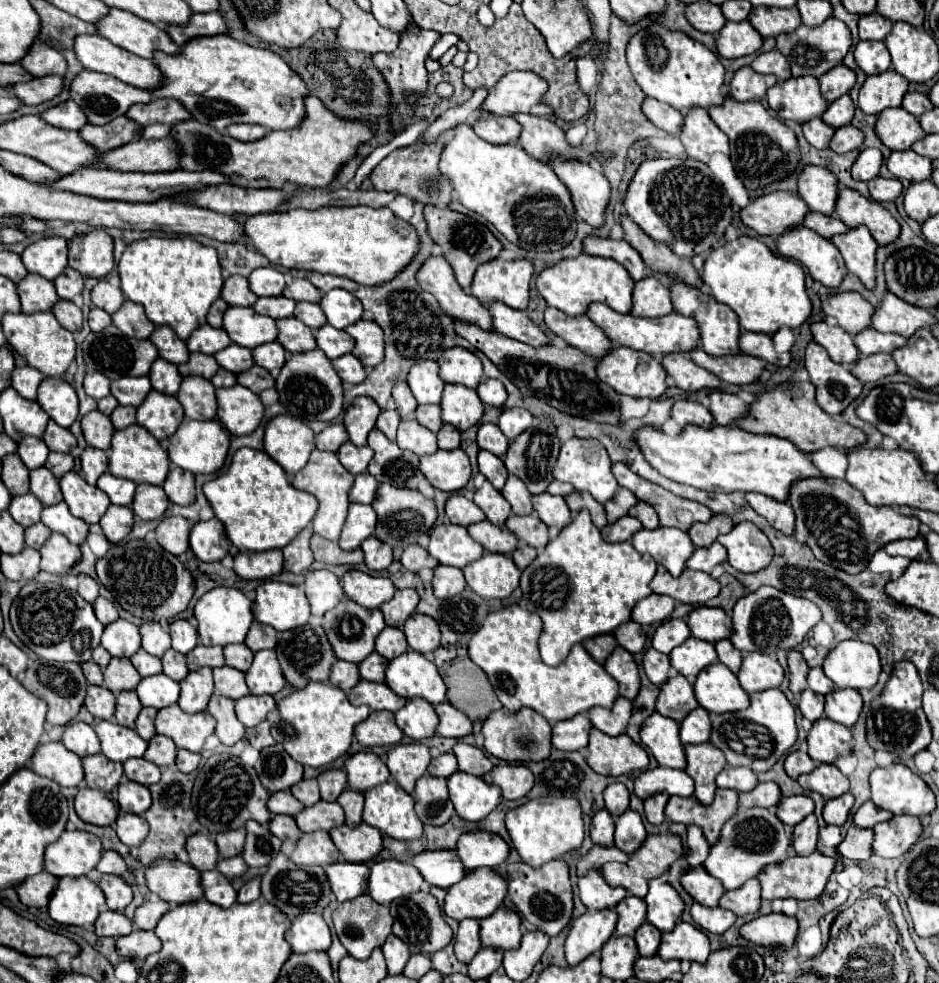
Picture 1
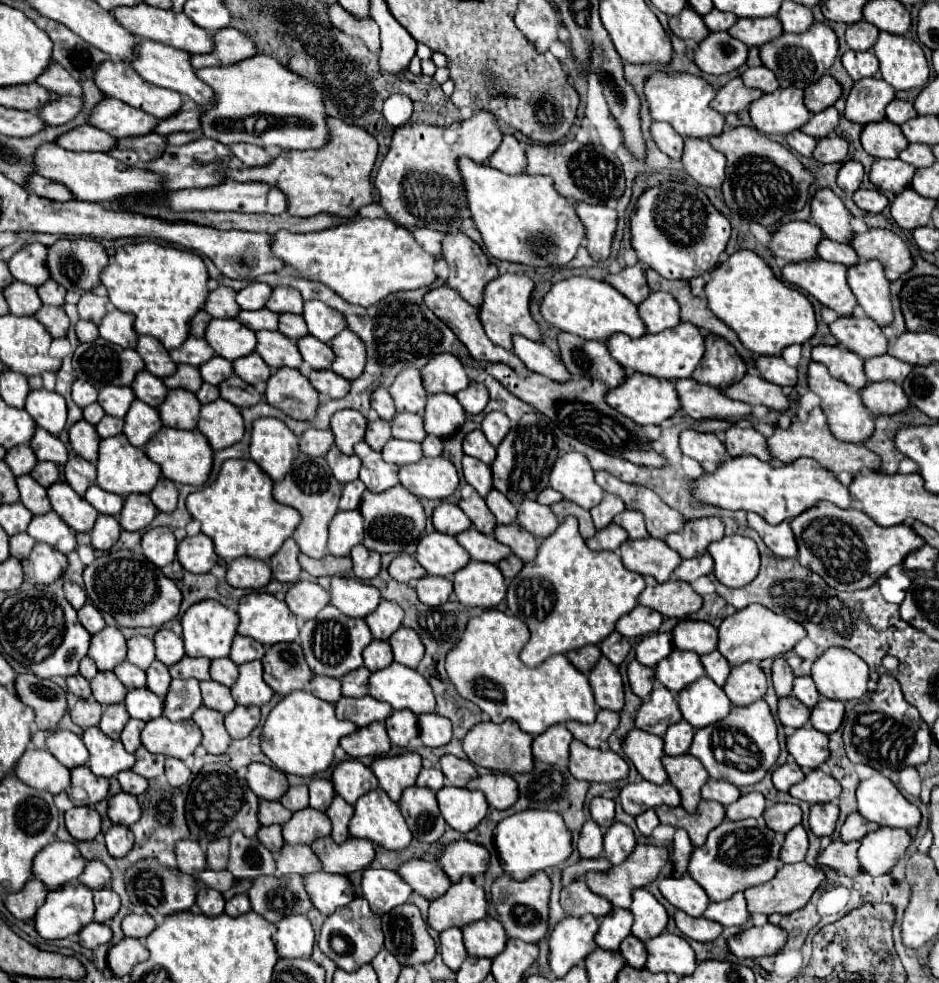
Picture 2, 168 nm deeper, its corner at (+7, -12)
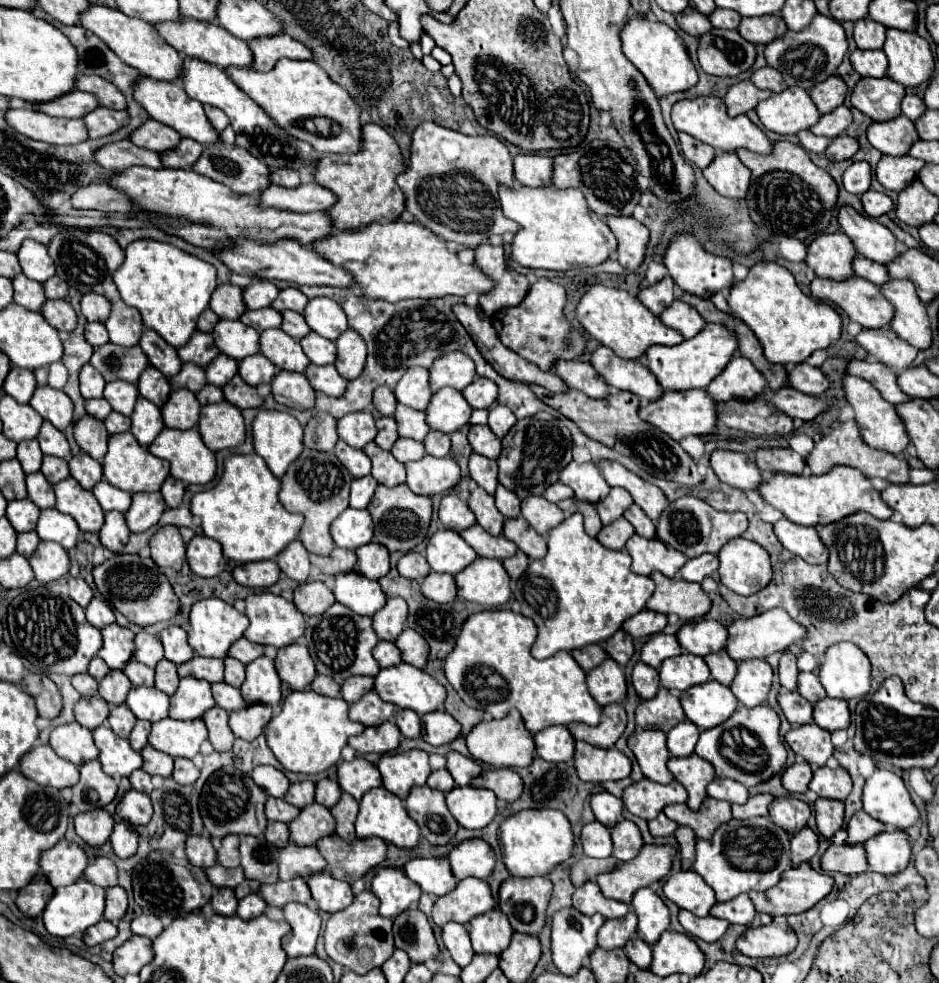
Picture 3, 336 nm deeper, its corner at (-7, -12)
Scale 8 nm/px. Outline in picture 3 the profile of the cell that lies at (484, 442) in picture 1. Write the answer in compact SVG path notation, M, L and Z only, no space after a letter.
M471 425L469 427L469 445L475 453L485 455L489 459L497 459L501 451L501 441L493 435L487 425Z

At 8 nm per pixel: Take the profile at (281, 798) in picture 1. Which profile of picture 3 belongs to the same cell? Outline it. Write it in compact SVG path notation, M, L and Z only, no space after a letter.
M269 797L265 803L265 815L269 821L283 821L283 823L291 823L297 815L299 809L291 807L285 799L277 799L277 797Z

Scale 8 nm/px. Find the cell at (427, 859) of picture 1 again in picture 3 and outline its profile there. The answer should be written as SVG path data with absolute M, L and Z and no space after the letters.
M411 859L405 863L403 871L421 887L423 893L429 893L433 897L441 897L453 891L453 887L457 885L447 859Z

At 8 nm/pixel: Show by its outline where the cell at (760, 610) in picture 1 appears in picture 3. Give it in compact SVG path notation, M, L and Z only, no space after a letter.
M771 609L749 619L737 619L727 627L727 631L729 631L729 639L727 639L725 651L733 661L745 661L753 657L765 659L771 653L785 651L789 645L801 641L807 635L807 631L799 627L799 623L795 623L783 609Z

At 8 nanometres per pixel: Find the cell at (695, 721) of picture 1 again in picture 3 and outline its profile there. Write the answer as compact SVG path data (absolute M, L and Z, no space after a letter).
M683 721L667 733L667 749L673 757L687 757L693 755L697 739L699 727L695 727L691 721Z

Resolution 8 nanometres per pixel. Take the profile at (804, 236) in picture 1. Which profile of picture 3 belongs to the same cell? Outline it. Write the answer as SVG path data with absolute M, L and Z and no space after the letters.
M817 277L811 283L811 293L813 293L813 297L817 297L821 301L829 301L829 303L835 303L837 307L841 307L849 315L849 319L859 323L863 329L885 327L893 319L893 305L883 297L883 293L879 291L877 285L873 285L861 277L851 277L847 281L831 281L831 279Z

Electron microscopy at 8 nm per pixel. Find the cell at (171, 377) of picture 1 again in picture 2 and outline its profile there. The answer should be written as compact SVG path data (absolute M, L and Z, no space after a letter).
M141 371L135 381L131 383L131 389L135 393L135 397L151 407L161 407L165 395L169 393L169 389L165 387L163 379L161 377L155 377L155 375L149 375L149 371Z

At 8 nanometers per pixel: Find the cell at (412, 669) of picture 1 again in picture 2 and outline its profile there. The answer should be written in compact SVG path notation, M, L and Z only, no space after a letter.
M391 663L375 671L369 679L369 695L387 701L393 709L409 709L415 715L435 711L435 699L427 679L401 663Z

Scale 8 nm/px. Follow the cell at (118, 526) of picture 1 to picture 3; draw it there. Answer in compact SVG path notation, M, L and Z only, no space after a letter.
M109 511L105 513L105 523L99 531L99 541L105 549L113 551L113 553L121 553L125 543L129 541L129 527L125 523L123 513L119 511Z

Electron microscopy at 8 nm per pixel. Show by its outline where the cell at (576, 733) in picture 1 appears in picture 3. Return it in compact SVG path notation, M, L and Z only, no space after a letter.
M563 725L547 727L533 735L535 751L547 761L569 761L575 753L575 739Z

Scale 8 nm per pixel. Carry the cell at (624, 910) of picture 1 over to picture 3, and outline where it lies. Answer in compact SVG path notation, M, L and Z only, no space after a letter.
M631 911L621 919L605 921L597 935L599 947L603 947L603 949L623 947L627 943L627 939L631 939L631 935L635 933L635 923L637 923L637 919L635 919L635 913L631 913Z

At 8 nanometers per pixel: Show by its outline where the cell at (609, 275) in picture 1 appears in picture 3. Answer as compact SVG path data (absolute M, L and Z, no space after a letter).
M593 285L583 295L577 305L577 319L591 337L613 349L613 353L621 359L641 359L651 345L679 345L685 341L679 331L663 325L661 319L655 317L637 297L605 285Z

